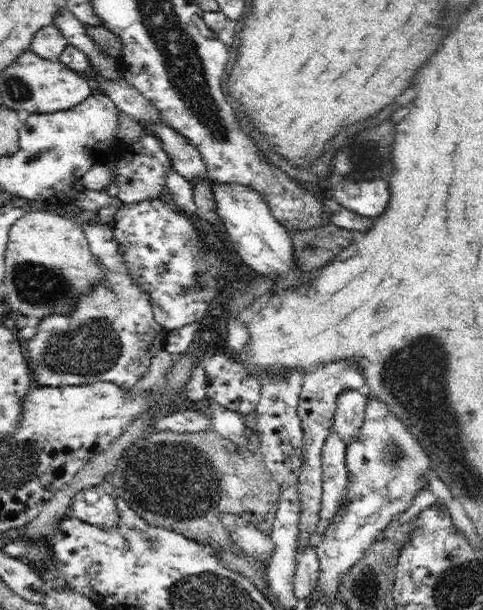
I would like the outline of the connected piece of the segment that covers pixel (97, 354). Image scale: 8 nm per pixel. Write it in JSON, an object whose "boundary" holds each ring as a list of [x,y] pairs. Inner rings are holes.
{"boundary":[[[112,223],[83,224],[83,232],[88,240],[90,251],[106,267],[105,282],[98,282],[91,290],[77,297],[69,314],[53,313],[43,317],[38,324],[36,335],[28,340],[27,355],[36,386],[58,388],[62,385],[86,385],[97,381],[110,381],[123,389],[134,387],[146,375],[152,357],[164,349],[168,332],[154,319],[150,298],[130,278],[126,262],[114,239]]]}

